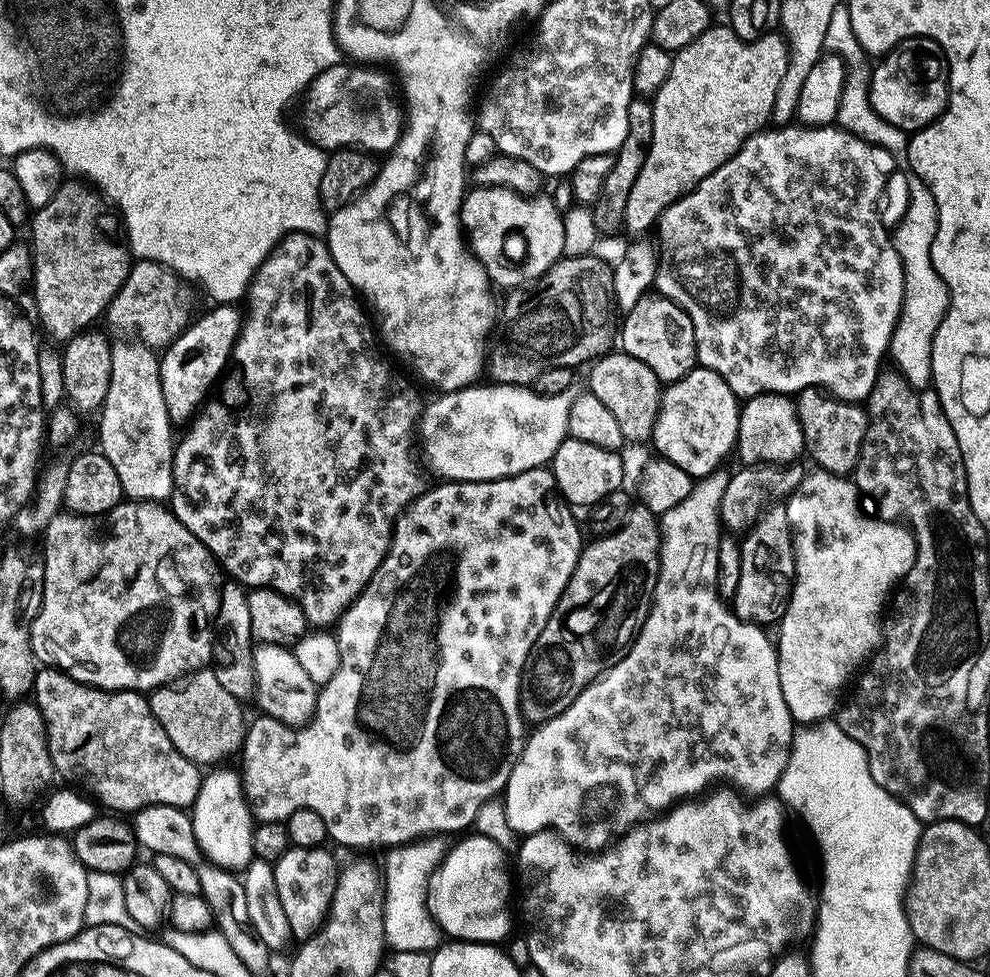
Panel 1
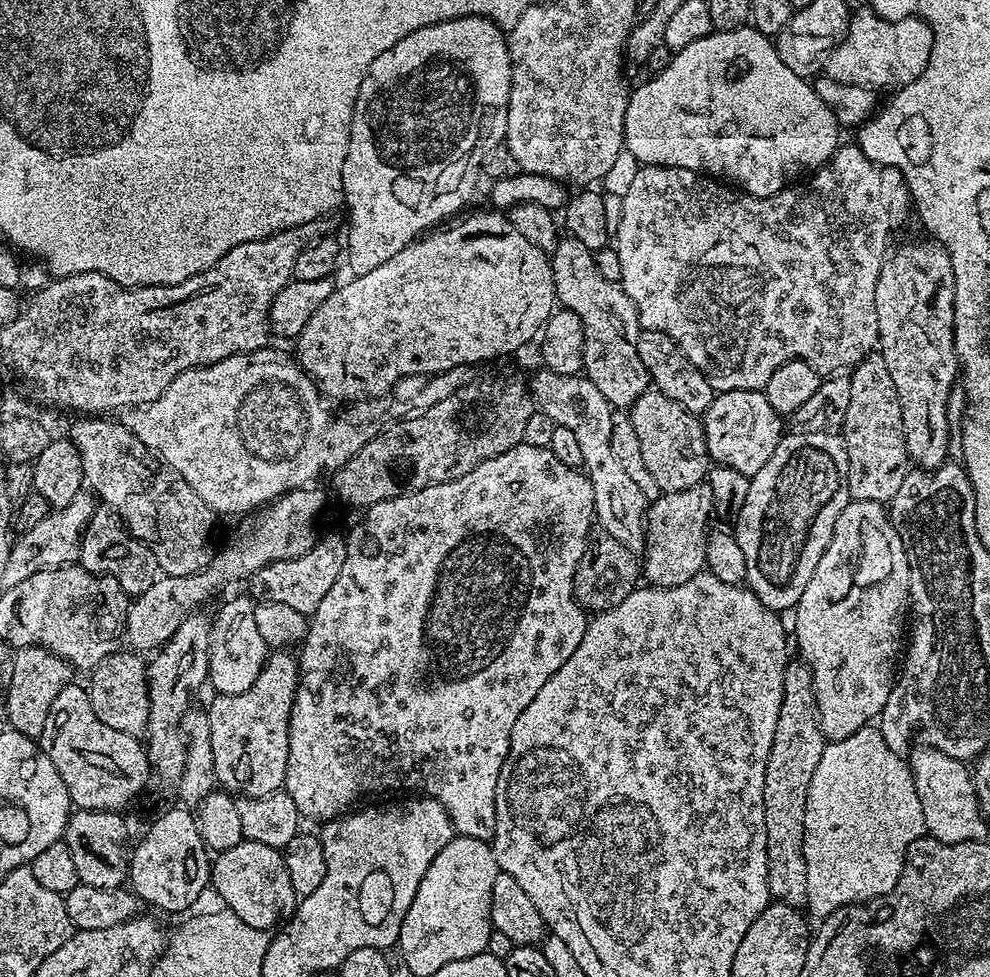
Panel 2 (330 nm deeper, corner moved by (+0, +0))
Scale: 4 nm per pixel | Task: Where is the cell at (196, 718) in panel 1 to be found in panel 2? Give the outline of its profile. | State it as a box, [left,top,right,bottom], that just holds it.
[86,650,150,738]

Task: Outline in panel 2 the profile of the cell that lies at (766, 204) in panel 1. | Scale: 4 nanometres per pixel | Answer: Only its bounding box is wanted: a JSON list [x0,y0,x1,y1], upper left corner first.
[614,143,910,393]

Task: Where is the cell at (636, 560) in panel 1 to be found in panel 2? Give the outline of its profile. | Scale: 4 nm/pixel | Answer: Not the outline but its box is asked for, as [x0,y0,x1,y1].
[642,483,713,588]

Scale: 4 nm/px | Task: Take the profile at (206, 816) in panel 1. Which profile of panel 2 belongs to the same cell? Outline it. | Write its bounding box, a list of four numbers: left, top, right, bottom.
[206,650,300,798]

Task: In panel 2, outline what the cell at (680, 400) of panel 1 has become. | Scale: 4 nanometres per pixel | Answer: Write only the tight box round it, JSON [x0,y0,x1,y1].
[702,390,782,478]

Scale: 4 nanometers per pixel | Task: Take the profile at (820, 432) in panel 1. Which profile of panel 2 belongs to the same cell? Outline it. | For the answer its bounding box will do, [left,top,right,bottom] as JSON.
[842,350,902,505]

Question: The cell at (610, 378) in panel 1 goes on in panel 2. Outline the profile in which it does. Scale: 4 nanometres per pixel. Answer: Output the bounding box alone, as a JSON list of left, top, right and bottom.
[630,390,710,493]

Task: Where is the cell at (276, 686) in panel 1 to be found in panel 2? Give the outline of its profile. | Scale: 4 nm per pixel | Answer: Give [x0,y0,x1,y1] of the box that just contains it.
[209,595,270,696]

